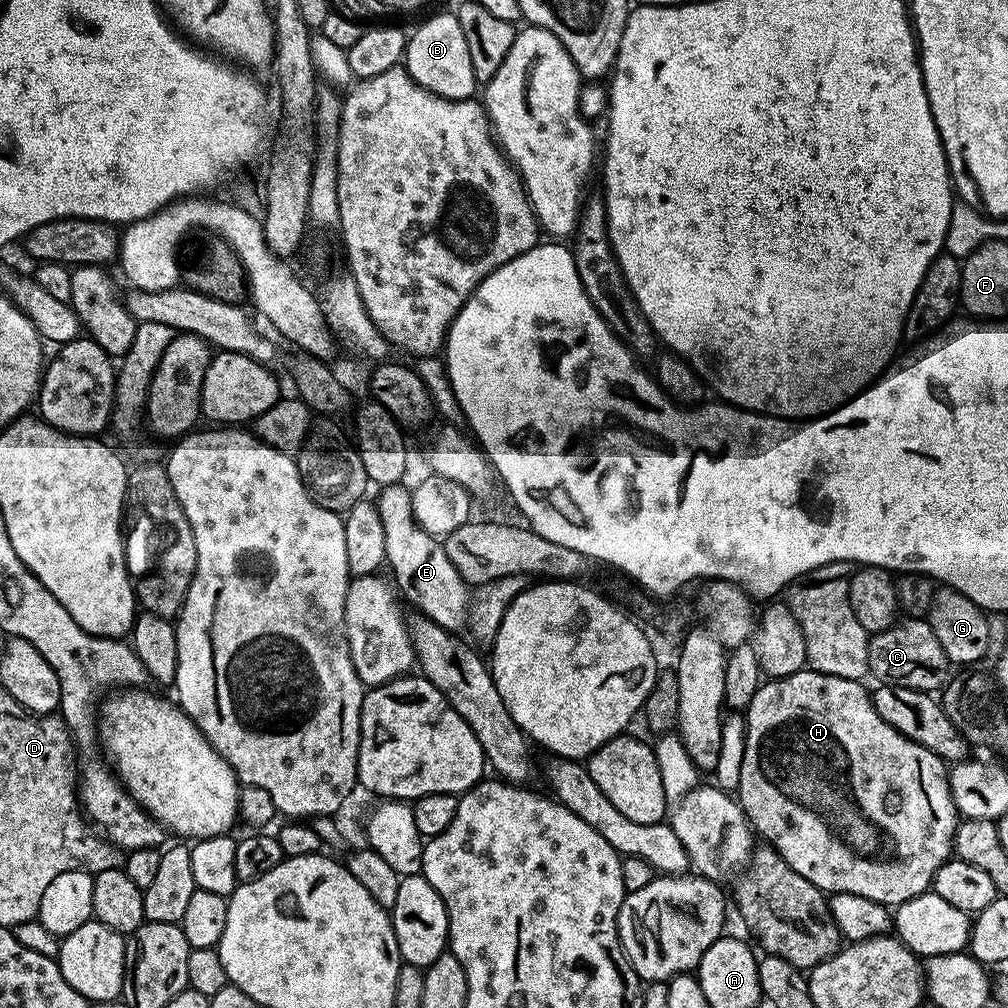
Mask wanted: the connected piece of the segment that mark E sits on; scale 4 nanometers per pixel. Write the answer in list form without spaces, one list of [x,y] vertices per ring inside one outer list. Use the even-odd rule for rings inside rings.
[[[403,483],[392,484],[389,488],[380,488],[378,494],[380,497],[375,497],[374,503],[378,514],[382,518],[382,530],[386,532],[386,564],[390,569],[392,567],[392,572],[396,575],[396,580],[394,579],[395,587],[398,589],[399,595],[403,597],[405,601],[409,600],[410,603],[416,607],[415,611],[421,616],[430,618],[438,626],[442,626],[448,632],[459,633],[461,631],[460,627],[467,625],[470,620],[470,596],[468,600],[468,592],[470,592],[470,585],[462,578],[462,574],[458,574],[458,570],[454,570],[454,562],[450,562],[450,558],[446,558],[446,550],[444,549],[443,543],[438,542],[437,537],[432,536],[430,533],[424,531],[420,528],[418,522],[415,520],[415,516],[412,513],[412,493],[408,488],[404,489],[405,485]]]

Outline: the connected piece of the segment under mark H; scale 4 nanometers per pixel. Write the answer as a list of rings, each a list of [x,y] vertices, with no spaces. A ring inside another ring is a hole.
[[[811,670],[765,679],[754,698],[746,705],[747,732],[738,801],[755,835],[760,840],[764,839],[761,841],[771,846],[787,862],[790,870],[802,874],[806,882],[814,882],[814,886],[818,886],[825,894],[858,894],[885,906],[895,906],[931,889],[934,874],[953,855],[952,839],[956,833],[958,813],[948,785],[949,769],[945,761],[938,754],[926,750],[926,746],[918,746],[918,742],[903,736],[890,722],[886,722],[886,718],[882,718],[874,706],[872,692],[864,689],[864,686],[859,680],[838,678]]]

